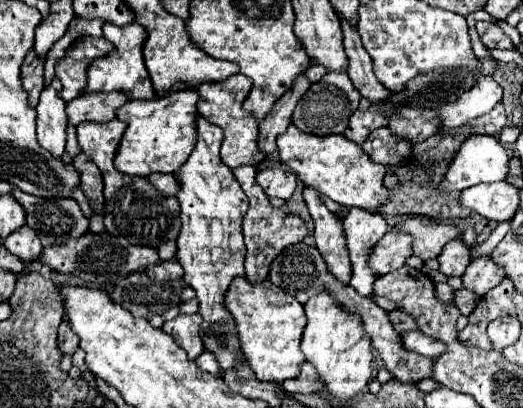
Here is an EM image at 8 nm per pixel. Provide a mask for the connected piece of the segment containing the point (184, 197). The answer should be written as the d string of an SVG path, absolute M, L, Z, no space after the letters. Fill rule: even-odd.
M197 119L197 143L189 159L177 171L181 179L181 191L177 199L181 203L181 233L177 237L177 259L185 267L185 283L189 283L199 301L199 313L203 315L201 339L205 351L215 355L221 373L237 369L245 361L245 353L239 343L233 315L225 309L225 293L235 277L245 277L245 243L241 235L241 221L247 213L249 199L237 183L233 171L221 161L219 147L223 131L205 119Z

